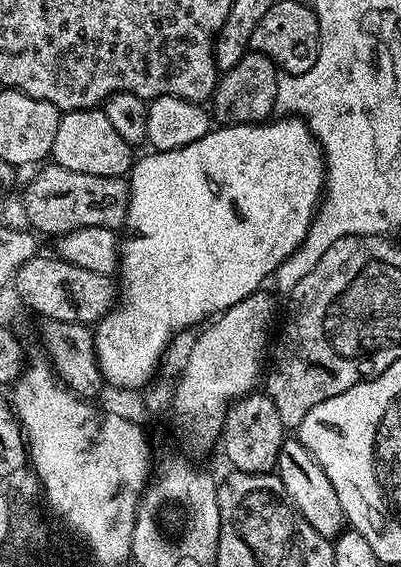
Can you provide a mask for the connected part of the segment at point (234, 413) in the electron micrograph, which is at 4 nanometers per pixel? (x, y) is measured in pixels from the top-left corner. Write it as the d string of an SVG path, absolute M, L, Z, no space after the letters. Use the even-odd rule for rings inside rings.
M252 392L244 398L238 398L227 409L227 415L223 421L223 433L221 435L221 447L232 471L240 470L250 474L269 474L275 470L277 456L281 450L281 444L285 437L285 427L281 424L281 416L277 416L277 407L266 392Z

